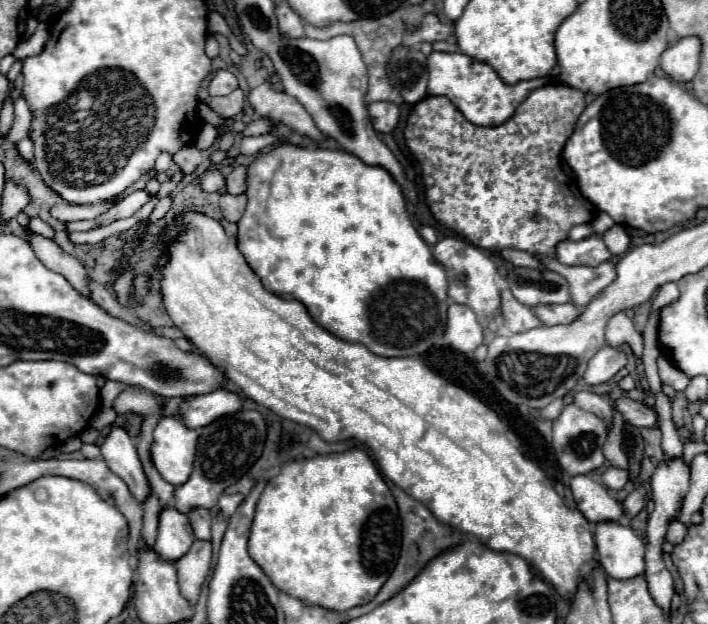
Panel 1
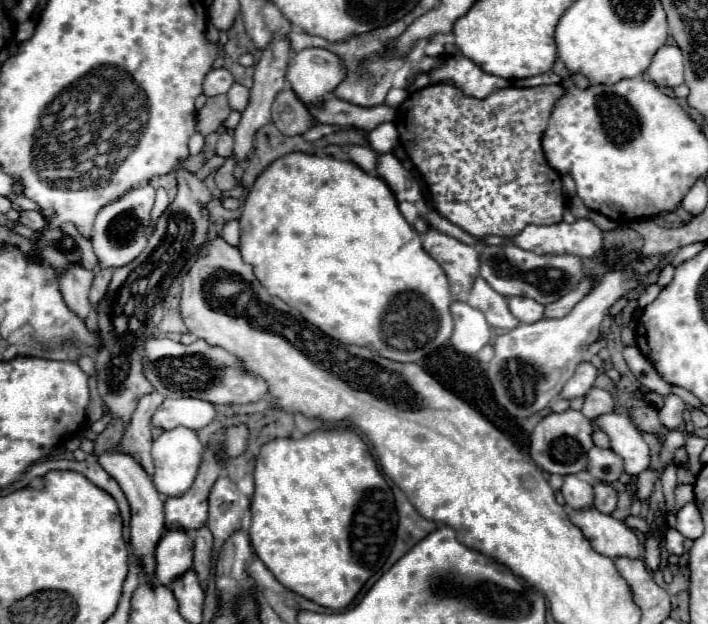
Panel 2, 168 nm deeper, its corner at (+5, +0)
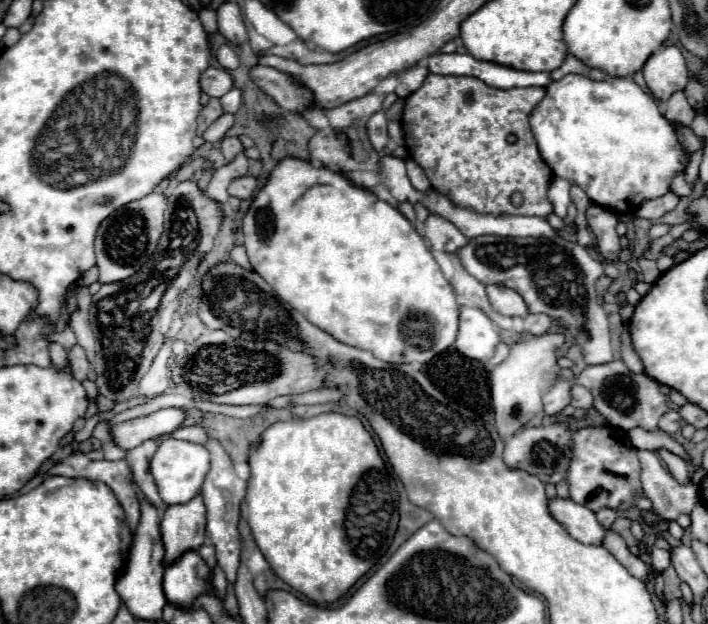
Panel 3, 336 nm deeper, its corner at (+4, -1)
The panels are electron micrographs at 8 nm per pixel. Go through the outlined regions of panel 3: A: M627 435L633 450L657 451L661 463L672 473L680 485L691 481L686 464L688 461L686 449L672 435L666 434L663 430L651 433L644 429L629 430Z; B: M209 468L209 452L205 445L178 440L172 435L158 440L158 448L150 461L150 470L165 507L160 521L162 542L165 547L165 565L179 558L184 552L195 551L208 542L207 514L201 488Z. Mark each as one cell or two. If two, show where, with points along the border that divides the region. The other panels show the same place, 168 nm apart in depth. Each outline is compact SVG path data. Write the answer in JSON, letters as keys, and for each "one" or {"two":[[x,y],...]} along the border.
{"A":{"two":[[658,451],[661,446],[664,446],[687,460]]},"B":{"two":[[200,493],[196,493],[184,503],[164,506]]}}

